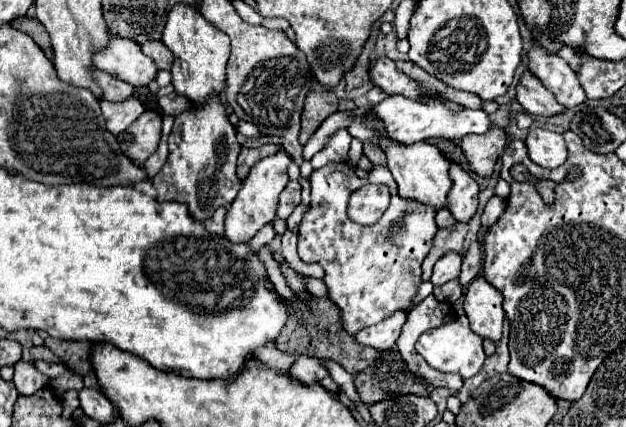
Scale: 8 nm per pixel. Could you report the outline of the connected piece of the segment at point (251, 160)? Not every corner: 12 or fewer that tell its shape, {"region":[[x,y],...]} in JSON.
{"region":[[279,145],[257,149],[241,147],[237,175],[245,179],[263,157],[279,151]]}

